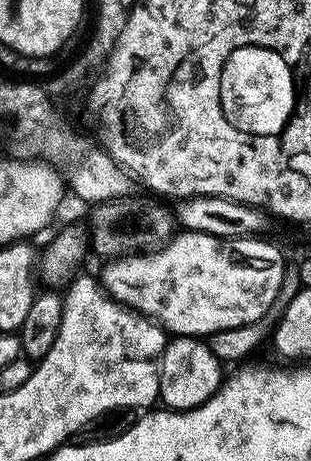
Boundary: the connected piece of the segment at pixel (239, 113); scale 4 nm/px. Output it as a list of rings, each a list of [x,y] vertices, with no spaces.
[[[264,46],[234,50],[223,63],[219,82],[219,104],[230,125],[256,136],[279,136],[295,111],[292,71],[277,51]]]

